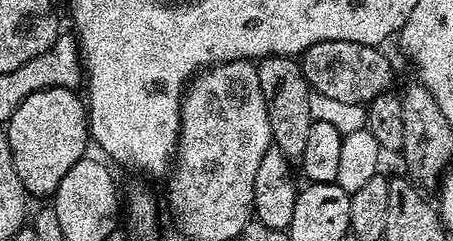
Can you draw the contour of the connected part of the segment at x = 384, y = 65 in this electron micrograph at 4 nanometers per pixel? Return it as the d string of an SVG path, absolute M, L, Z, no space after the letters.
M328 40L315 42L301 53L299 63L310 89L318 96L335 98L335 102L368 106L376 96L390 91L393 85L393 64L380 47L359 42Z

